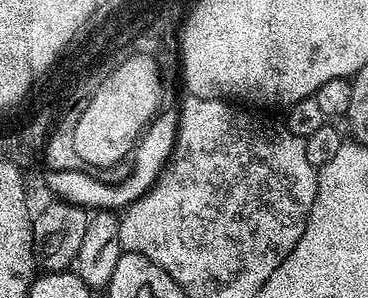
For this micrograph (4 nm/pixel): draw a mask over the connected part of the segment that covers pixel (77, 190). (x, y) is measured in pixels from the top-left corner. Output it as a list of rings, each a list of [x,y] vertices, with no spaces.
[[[164,107],[147,126],[133,152],[136,164],[132,165],[129,179],[119,183],[97,179],[92,173],[81,171],[48,171],[44,175],[47,186],[54,197],[68,204],[81,205],[88,210],[121,210],[139,200],[158,180],[172,150],[175,148],[179,113],[176,107]]]

